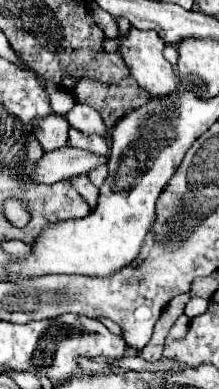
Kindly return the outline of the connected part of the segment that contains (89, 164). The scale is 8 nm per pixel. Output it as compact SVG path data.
M59 148L57 152L47 152L37 164L37 172L33 172L33 180L41 184L53 184L59 180L71 180L81 174L89 174L97 166L107 164L107 156L97 156L93 152L81 148Z

